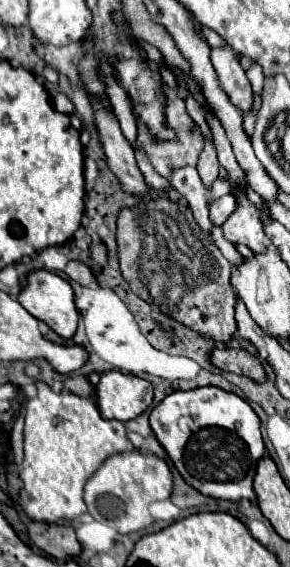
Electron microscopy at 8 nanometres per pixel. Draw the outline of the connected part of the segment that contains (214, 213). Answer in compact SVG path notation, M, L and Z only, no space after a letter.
M227 194L227 196L221 196L219 200L215 200L211 206L209 206L209 216L215 224L223 224L231 214L233 214L233 208L237 208L237 202L235 202L235 196Z

